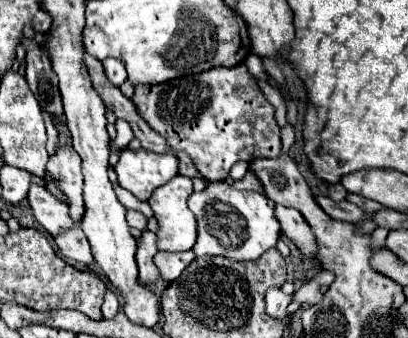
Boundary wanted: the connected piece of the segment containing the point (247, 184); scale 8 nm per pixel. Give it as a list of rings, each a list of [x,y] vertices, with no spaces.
[[[247,173],[241,181],[235,181],[233,187],[239,189],[239,191],[255,191],[255,193],[263,193],[263,187],[259,185],[259,179],[253,177],[253,173]]]

